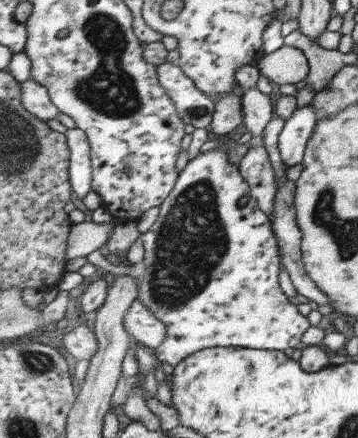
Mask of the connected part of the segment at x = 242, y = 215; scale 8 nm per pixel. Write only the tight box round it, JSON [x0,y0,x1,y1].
[138,148,310,368]

